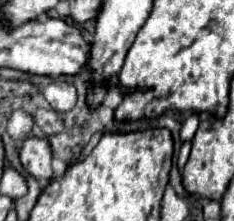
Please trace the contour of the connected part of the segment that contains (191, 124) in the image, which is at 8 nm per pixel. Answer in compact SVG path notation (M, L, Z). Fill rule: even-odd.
M192 113L192 115L186 117L186 121L184 121L182 129L180 129L180 139L182 139L182 141L190 141L190 139L194 137L196 129L198 129L198 115Z

